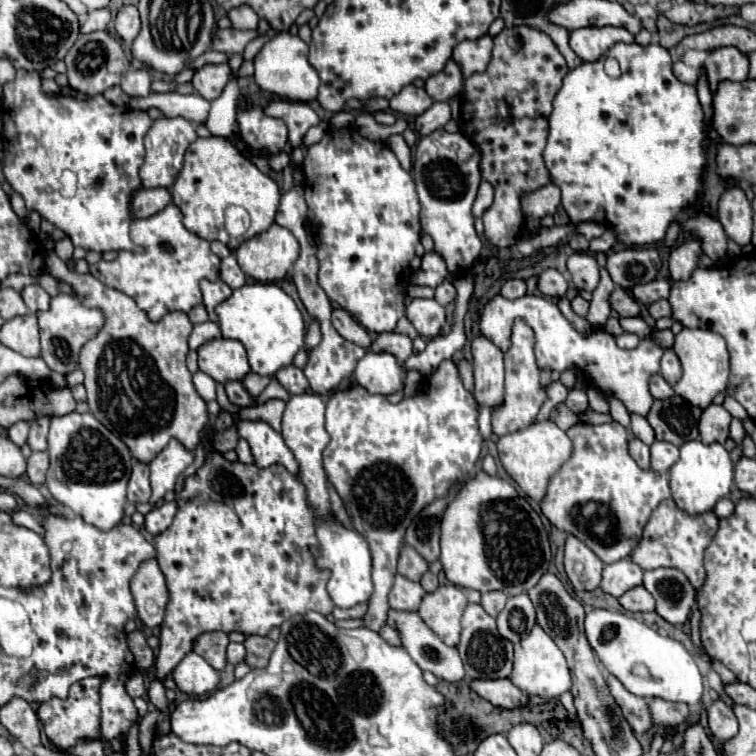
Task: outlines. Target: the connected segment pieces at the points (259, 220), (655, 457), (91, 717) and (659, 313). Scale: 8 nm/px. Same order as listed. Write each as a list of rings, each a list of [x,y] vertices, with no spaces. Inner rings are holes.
[[[198,137],[186,151],[184,167],[172,187],[172,201],[182,209],[184,225],[190,231],[202,235],[206,241],[222,241],[230,249],[236,249],[242,241],[266,231],[266,227],[274,223],[280,189],[274,179],[242,157],[228,139]],[[230,205],[238,205],[250,215],[250,227],[240,237],[232,237],[224,225],[224,213]]]
[[[654,441],[650,447],[650,455],[652,455],[650,467],[656,473],[666,475],[668,469],[678,461],[678,447],[668,441]]]
[[[88,677],[88,679],[82,679],[78,683],[72,685],[70,689],[70,695],[68,699],[58,699],[58,697],[52,697],[44,703],[40,703],[38,707],[38,719],[48,735],[48,739],[62,747],[62,749],[68,749],[72,747],[78,739],[102,739],[102,733],[100,733],[100,719],[101,710],[98,701],[100,701],[99,687],[102,679],[98,677]]]
[[[660,299],[658,303],[652,303],[648,307],[648,313],[654,317],[654,319],[660,319],[660,317],[670,317],[672,315],[672,309],[670,309],[670,303],[666,299]]]

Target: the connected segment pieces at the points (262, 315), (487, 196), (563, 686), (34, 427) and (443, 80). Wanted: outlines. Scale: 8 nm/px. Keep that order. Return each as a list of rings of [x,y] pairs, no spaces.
[[[275,282],[250,283],[232,293],[230,299],[216,307],[220,331],[226,339],[238,339],[248,351],[250,369],[258,375],[274,375],[278,369],[292,365],[294,355],[304,347],[304,319],[294,299]]]
[[[482,181],[480,189],[478,189],[478,197],[474,201],[474,217],[480,217],[492,205],[492,199],[494,199],[492,185],[488,181]]]
[[[536,625],[534,631],[530,631],[530,635],[526,635],[526,639],[522,639],[520,643],[514,645],[514,669],[512,669],[510,681],[520,691],[524,691],[528,695],[538,695],[544,699],[560,697],[562,693],[572,689],[572,677],[570,677],[570,669],[566,665],[566,657],[540,625]]]
[[[38,417],[30,425],[28,433],[28,445],[32,451],[46,451],[46,437],[48,437],[48,417]]]
[[[450,61],[438,75],[426,79],[426,93],[434,101],[450,101],[458,97],[462,89],[464,89],[464,77],[454,61]]]

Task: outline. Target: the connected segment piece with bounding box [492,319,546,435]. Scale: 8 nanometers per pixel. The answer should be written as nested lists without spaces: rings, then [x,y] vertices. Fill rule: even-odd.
[[[518,319],[512,327],[512,347],[504,355],[504,365],[506,365],[506,395],[504,395],[504,407],[496,407],[492,411],[492,427],[496,435],[506,435],[514,433],[518,429],[528,427],[542,403],[546,401],[546,389],[540,387],[540,371],[534,359],[534,331]]]

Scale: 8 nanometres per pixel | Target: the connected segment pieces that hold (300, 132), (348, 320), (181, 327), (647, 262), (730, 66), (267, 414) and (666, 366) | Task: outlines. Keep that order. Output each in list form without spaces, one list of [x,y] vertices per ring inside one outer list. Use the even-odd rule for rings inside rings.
[[[272,101],[266,107],[266,115],[282,119],[286,123],[288,143],[286,143],[285,152],[291,152],[294,147],[298,147],[306,131],[320,123],[320,117],[316,115],[316,111],[310,109],[310,105],[298,103],[298,101]]]
[[[342,307],[332,309],[332,325],[344,339],[358,343],[360,347],[366,347],[366,349],[370,347],[370,343],[372,343],[370,333],[364,327],[360,327],[346,309],[342,309]]]
[[[48,251],[46,267],[50,275],[66,281],[82,303],[98,307],[106,315],[102,331],[86,343],[80,353],[80,369],[86,375],[86,401],[92,415],[102,425],[110,427],[110,431],[114,431],[114,435],[118,435],[142,463],[150,463],[172,437],[182,441],[184,447],[196,449],[200,433],[210,419],[206,401],[196,393],[192,373],[186,367],[188,335],[192,331],[188,315],[172,311],[158,323],[150,323],[132,297],[106,287],[90,273],[70,273],[66,263],[58,259],[54,251]]]
[[[622,249],[610,253],[606,259],[606,269],[612,281],[626,291],[634,285],[654,281],[660,265],[662,261],[656,249]]]
[[[718,47],[704,61],[704,75],[710,91],[716,93],[720,81],[744,81],[748,77],[748,57],[736,47]]]
[[[270,399],[266,403],[260,405],[250,405],[250,407],[242,407],[238,409],[240,419],[250,419],[250,421],[264,421],[270,427],[274,427],[276,431],[280,431],[280,421],[282,421],[282,411],[284,411],[286,403],[280,399]]]
[[[666,349],[666,351],[664,351],[662,361],[660,361],[660,373],[662,373],[662,377],[664,377],[670,385],[678,383],[678,379],[682,377],[680,359],[676,357],[676,353],[674,353],[674,351],[670,351],[670,349]]]

